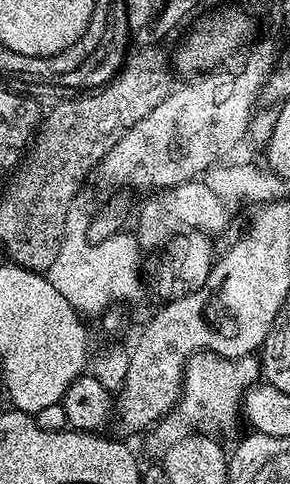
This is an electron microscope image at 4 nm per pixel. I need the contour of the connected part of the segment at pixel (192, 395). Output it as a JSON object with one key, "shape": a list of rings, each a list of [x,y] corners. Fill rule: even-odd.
{"shape":[[[195,352],[184,367],[184,386],[182,399],[178,405],[179,411],[193,412],[197,422],[204,427],[201,429],[207,430],[209,433],[228,432],[235,426],[236,419],[238,421],[241,419],[244,396],[248,393],[248,389],[261,379],[261,376],[262,364],[255,355],[240,356],[236,360],[231,360],[213,352]]]}

